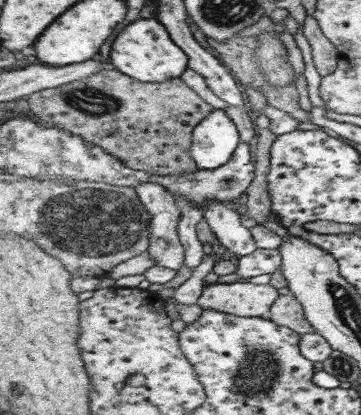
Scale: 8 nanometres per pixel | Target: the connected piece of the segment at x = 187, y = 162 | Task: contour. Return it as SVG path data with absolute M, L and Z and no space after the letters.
M106 69L61 87L34 93L27 101L42 123L78 134L124 160L128 166L138 166L161 176L200 170L191 155L193 132L214 111L184 79L142 82L120 71Z

